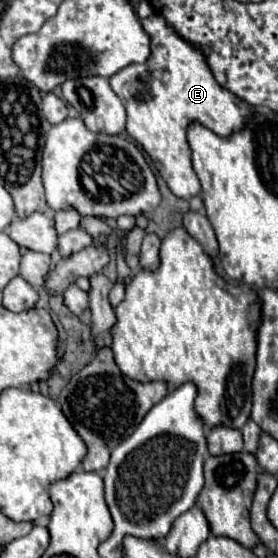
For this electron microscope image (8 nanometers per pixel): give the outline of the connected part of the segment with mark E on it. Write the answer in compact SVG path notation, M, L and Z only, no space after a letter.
M143 18L143 30L151 38L151 56L143 64L129 64L109 78L113 92L127 110L127 134L137 140L155 162L155 168L175 196L185 200L199 194L201 186L191 166L191 152L185 140L189 120L201 120L219 136L229 136L241 128L249 104L221 88L213 78L203 52L185 42L163 18Z

